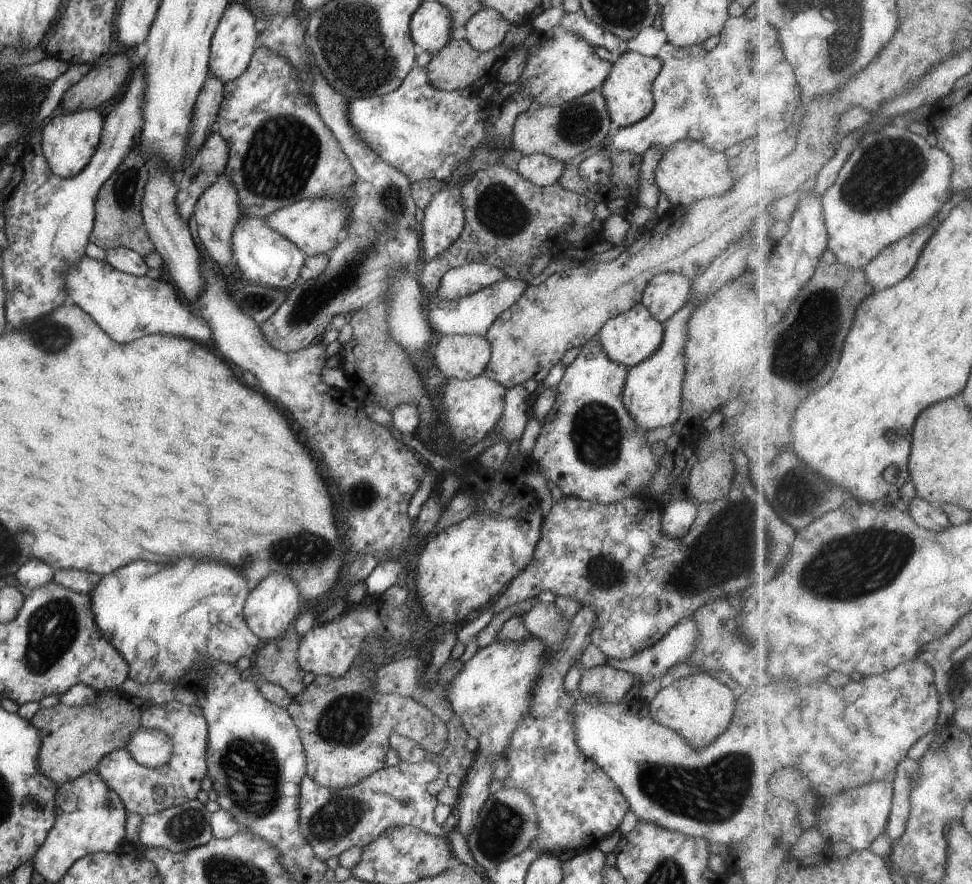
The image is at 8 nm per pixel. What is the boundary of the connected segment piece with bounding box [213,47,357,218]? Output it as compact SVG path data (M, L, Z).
M258 48L244 74L225 85L223 96L213 130L228 144L229 158L224 173L228 182L236 186L241 213L267 218L276 210L292 206L306 198L314 198L320 194L344 194L344 190L348 190L348 186L357 180L346 154L322 121L312 98L304 94L294 66L284 56L268 48Z

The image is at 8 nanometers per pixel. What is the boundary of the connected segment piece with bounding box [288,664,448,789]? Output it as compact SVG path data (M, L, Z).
M357 664L348 670L348 674L340 676L340 678L325 675L316 677L302 694L293 698L288 713L298 728L305 750L307 776L310 776L314 782L318 782L320 786L328 786L330 789L348 789L348 786L355 786L363 782L364 778L368 778L370 774L385 768L385 757L391 749L389 740L392 734L403 735L414 740L431 754L440 754L440 750L444 750L446 738L448 738L446 724L425 705L408 696L395 693L378 694L374 690L372 682L364 676L360 665Z

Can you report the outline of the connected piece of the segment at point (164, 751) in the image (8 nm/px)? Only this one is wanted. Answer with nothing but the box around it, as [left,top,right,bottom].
[125,726,172,768]

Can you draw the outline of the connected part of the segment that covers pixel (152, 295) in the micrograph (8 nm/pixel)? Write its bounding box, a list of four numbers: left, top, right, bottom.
[66,256,210,344]

